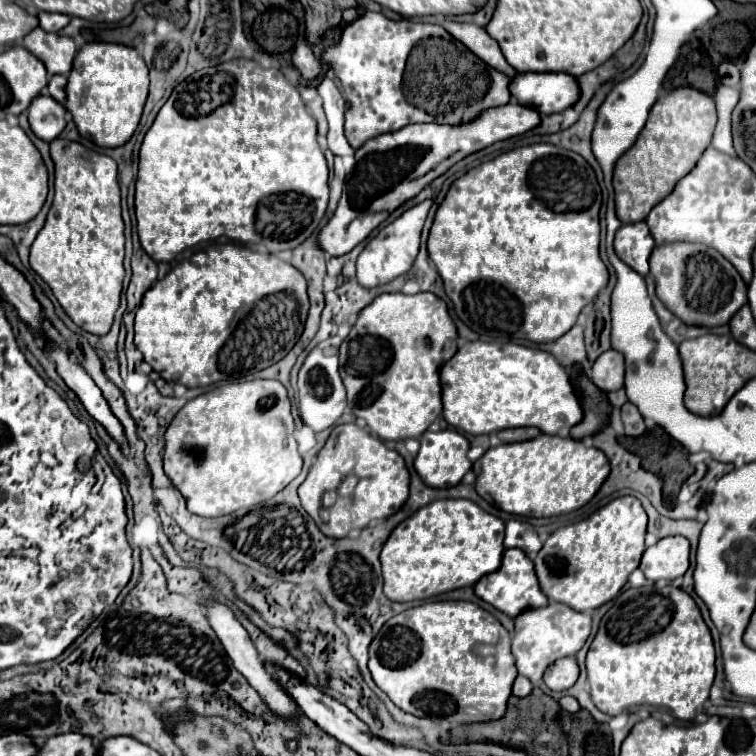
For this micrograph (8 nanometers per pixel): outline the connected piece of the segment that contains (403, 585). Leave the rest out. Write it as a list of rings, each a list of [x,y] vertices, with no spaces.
[[[439,499],[421,507],[389,535],[380,562],[383,565],[383,593],[391,601],[421,601],[439,593],[475,585],[483,575],[493,573],[503,557],[505,523],[483,511],[469,499]]]

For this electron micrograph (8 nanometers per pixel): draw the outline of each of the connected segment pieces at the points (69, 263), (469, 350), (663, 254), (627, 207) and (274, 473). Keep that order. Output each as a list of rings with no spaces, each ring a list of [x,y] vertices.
[[[53,139],[51,159],[55,163],[55,197],[45,227],[39,231],[29,263],[33,271],[53,289],[65,313],[83,331],[105,335],[119,309],[123,289],[123,219],[117,163],[87,149],[81,143]]]
[[[471,341],[457,349],[453,359],[441,367],[441,395],[443,415],[449,425],[469,435],[487,435],[507,427],[539,427],[543,433],[557,433],[561,427],[573,427],[583,419],[581,405],[569,383],[565,369],[553,359],[553,355],[523,347],[517,343],[485,343]]]
[[[703,243],[657,245],[651,253],[651,275],[655,277],[657,297],[687,325],[725,325],[747,303],[747,285],[737,269],[719,251]]]
[[[689,85],[673,89],[655,101],[637,141],[619,157],[613,169],[615,211],[621,223],[643,221],[651,207],[671,193],[675,183],[693,169],[701,153],[709,147],[715,123],[713,99]]]
[[[253,379],[215,387],[189,403],[175,415],[165,433],[163,465],[167,477],[183,493],[187,509],[201,517],[221,517],[237,509],[265,503],[289,485],[299,473],[303,459],[293,439],[293,415],[287,389],[273,379]]]

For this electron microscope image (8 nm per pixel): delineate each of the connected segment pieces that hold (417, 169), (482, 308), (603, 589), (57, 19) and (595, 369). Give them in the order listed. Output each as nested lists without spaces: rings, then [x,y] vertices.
[[[507,103],[501,107],[491,107],[489,111],[481,111],[481,115],[473,119],[473,123],[459,123],[457,127],[445,127],[439,123],[417,123],[395,133],[383,133],[369,139],[365,147],[359,147],[355,153],[357,165],[351,175],[345,177],[339,205],[329,223],[321,229],[317,237],[317,247],[321,247],[329,257],[349,253],[379,223],[383,223],[391,211],[395,211],[407,199],[415,197],[425,185],[443,175],[451,165],[473,151],[521,135],[537,127],[539,121],[541,117],[535,109],[523,107],[519,103]]]
[[[535,143],[485,161],[449,187],[427,239],[427,251],[453,301],[455,315],[475,333],[497,341],[555,341],[565,335],[581,309],[607,285],[609,271],[599,257],[601,189],[591,165],[557,145]]]
[[[631,495],[609,501],[579,523],[559,527],[549,535],[535,557],[541,591],[549,597],[549,601],[565,603],[575,611],[591,611],[615,599],[627,583],[629,573],[639,567],[645,551],[645,529],[647,515],[641,501]]]
[[[39,11],[37,13],[39,19],[39,27],[45,31],[61,31],[67,23],[69,23],[69,15],[63,13],[47,13],[47,11]]]
[[[605,351],[591,367],[591,381],[605,393],[623,387],[623,357],[617,351]]]

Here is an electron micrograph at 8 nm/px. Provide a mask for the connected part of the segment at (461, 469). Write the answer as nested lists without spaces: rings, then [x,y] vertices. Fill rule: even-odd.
[[[453,429],[425,431],[419,443],[415,471],[429,487],[453,487],[473,465],[467,459],[469,441]]]

